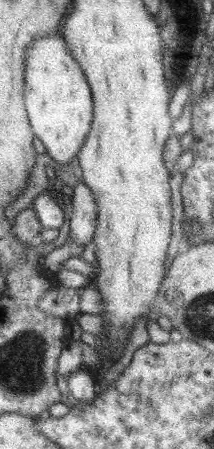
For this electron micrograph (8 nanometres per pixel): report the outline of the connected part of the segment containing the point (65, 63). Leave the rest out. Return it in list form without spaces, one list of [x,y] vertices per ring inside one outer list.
[[[58,32],[34,39],[26,49],[24,67],[24,108],[34,137],[46,148],[55,163],[69,163],[76,157],[92,121],[89,85],[77,62],[67,53]]]

